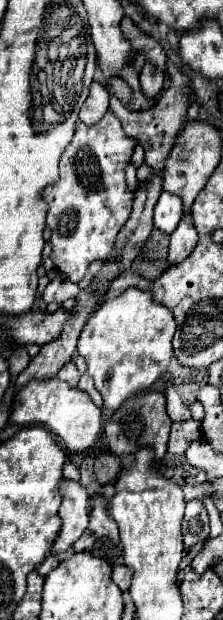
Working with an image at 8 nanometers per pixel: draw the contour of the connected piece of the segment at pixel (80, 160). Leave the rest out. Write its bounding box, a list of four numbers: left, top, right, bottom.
[41,110,135,282]

